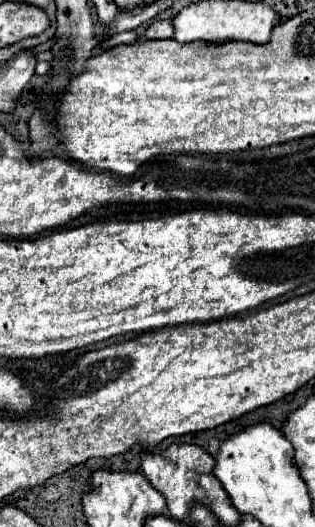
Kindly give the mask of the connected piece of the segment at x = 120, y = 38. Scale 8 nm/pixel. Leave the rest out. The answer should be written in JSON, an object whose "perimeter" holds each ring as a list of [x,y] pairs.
{"perimeter":[[[126,30],[126,32],[114,34],[110,44],[108,44],[108,48],[110,46],[118,46],[118,44],[132,44],[132,42],[138,42],[138,34],[136,34],[136,30]]]}

